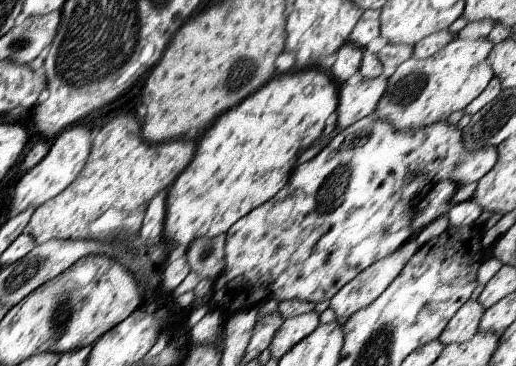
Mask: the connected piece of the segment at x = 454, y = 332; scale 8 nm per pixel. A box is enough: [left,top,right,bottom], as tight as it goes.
[438,299,485,345]

